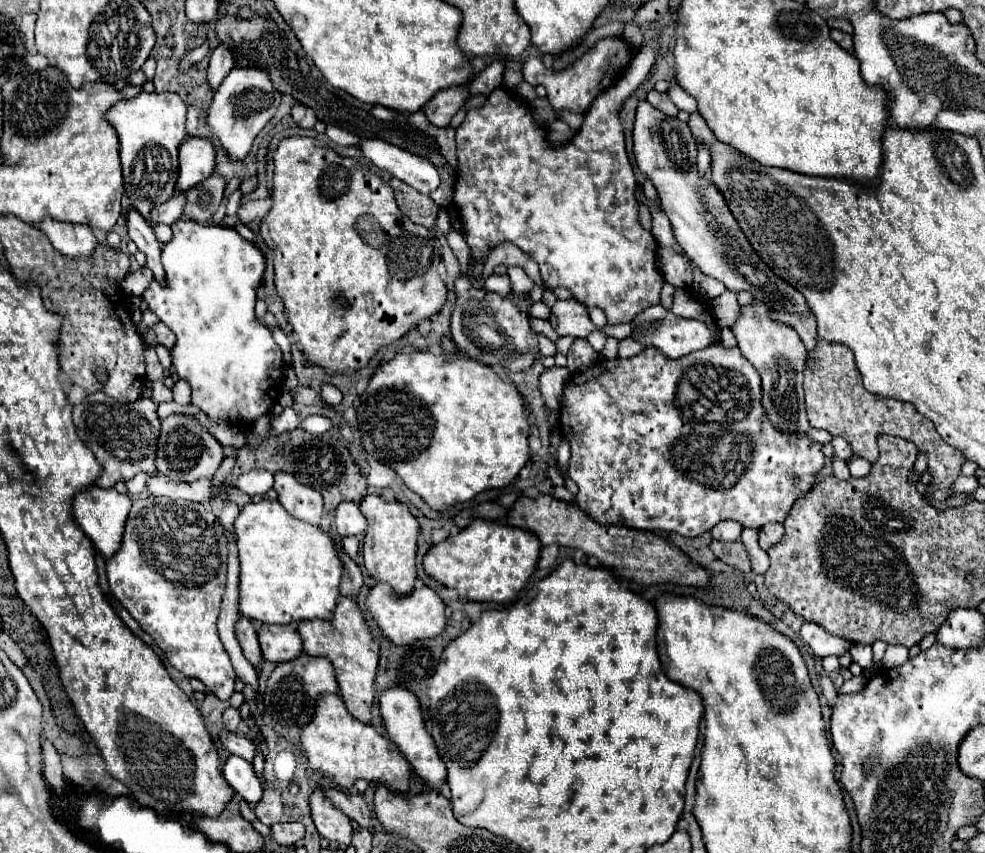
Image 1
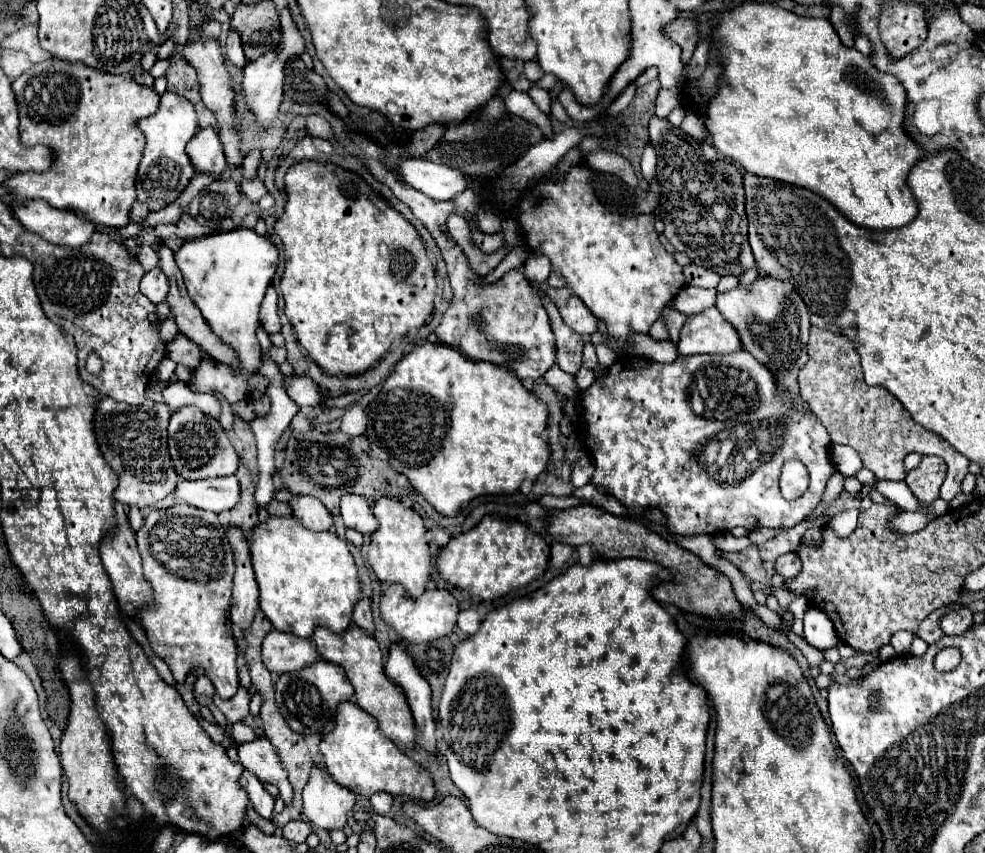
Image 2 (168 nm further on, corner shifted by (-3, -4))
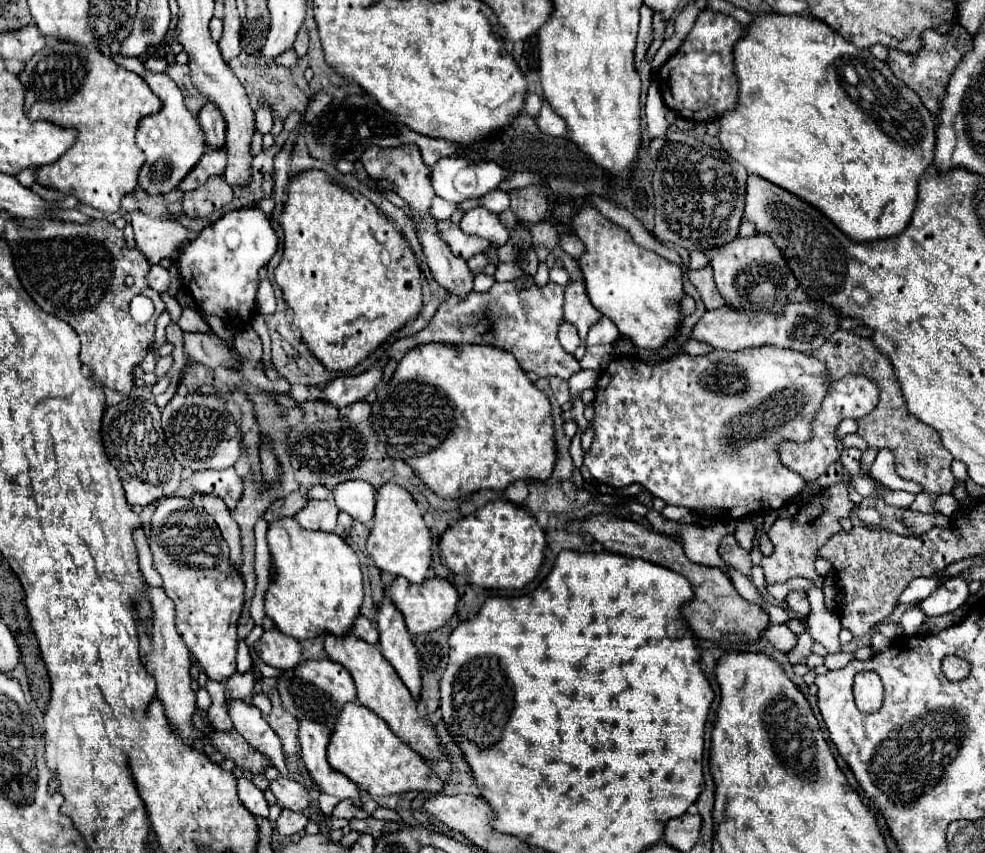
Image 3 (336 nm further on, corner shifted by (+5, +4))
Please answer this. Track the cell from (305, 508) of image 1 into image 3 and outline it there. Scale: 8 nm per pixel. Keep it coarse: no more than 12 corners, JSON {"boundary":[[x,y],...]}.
{"boundary":[[309,500],[295,520],[307,530],[333,532],[333,500]]}

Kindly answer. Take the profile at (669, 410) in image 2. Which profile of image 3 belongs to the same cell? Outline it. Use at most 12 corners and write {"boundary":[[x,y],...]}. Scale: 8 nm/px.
{"boundary":[[613,358],[583,462],[729,520],[807,486],[821,360]]}

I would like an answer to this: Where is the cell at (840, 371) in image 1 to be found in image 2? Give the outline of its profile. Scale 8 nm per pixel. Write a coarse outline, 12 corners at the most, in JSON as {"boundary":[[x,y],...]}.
{"boundary":[[809,332],[799,392],[833,444],[877,480],[905,480],[907,454],[947,464],[941,498],[969,460],[867,386],[855,344]]}

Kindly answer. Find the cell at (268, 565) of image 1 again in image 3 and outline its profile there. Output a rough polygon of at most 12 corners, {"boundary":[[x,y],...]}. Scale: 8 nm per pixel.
{"boundary":[[271,522],[265,616],[297,640],[347,634],[363,602],[353,548]]}

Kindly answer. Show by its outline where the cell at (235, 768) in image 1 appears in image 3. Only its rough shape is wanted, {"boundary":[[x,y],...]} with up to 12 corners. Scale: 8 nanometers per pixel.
{"boundary":[[241,776],[239,798],[255,816],[267,818],[270,806],[263,792]]}

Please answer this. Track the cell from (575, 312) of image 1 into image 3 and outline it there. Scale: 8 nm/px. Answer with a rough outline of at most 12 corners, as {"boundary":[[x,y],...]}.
{"boundary":[[563,252],[569,274],[565,284],[565,322],[585,338],[601,318],[587,298],[583,276],[573,256]]}

